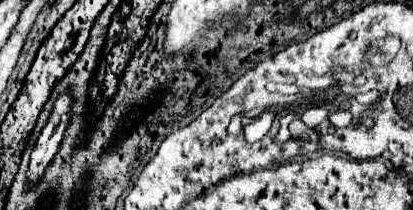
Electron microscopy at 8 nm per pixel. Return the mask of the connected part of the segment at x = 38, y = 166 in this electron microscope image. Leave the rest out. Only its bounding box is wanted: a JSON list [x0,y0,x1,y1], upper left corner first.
[29,95,71,183]

